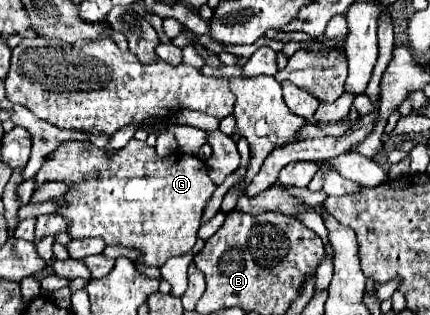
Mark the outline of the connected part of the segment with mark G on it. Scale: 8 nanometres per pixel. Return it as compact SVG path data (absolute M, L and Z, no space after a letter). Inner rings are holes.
M62 141L34 179L36 187L48 181L68 187L56 213L66 219L66 233L72 239L100 237L106 245L136 249L140 257L134 263L148 267L162 267L170 257L192 251L202 225L202 211L216 189L200 157L180 151L158 157L146 141L134 141L134 145L114 153L98 151L86 141Z

